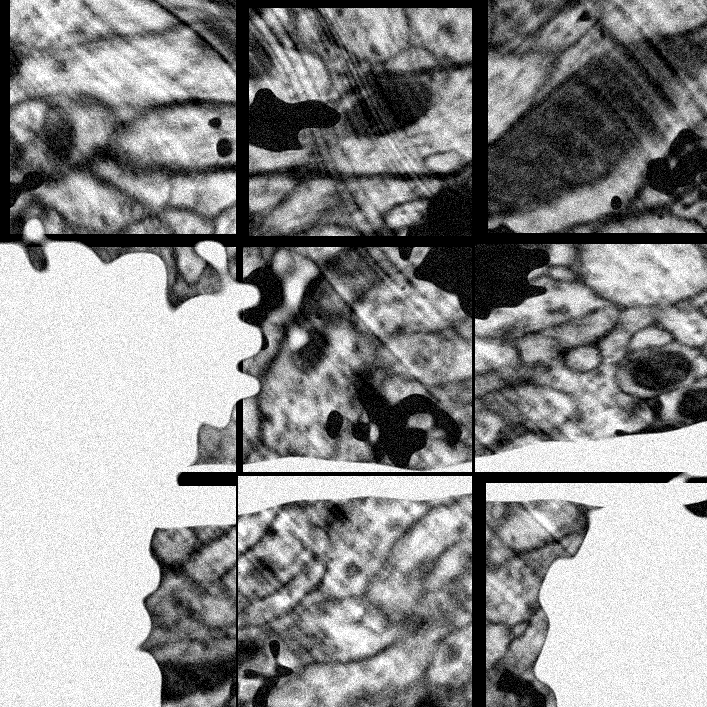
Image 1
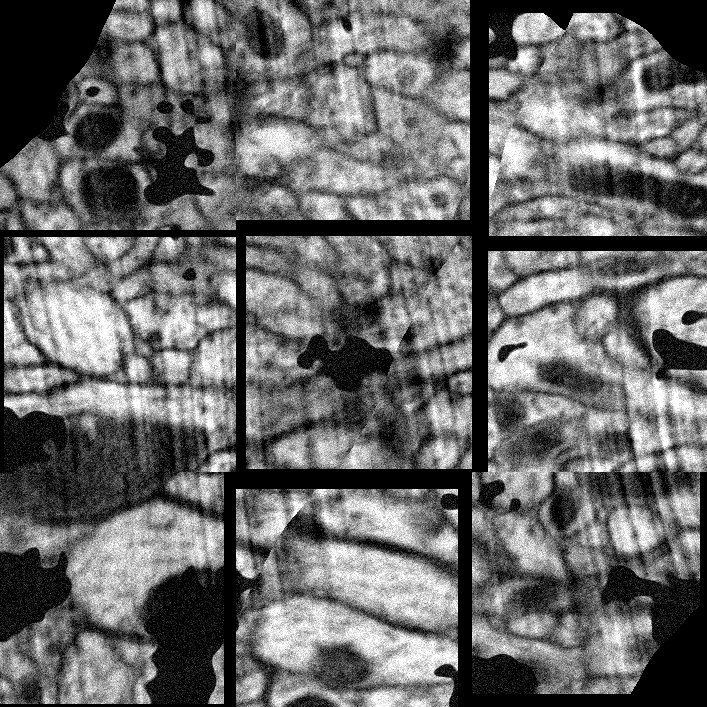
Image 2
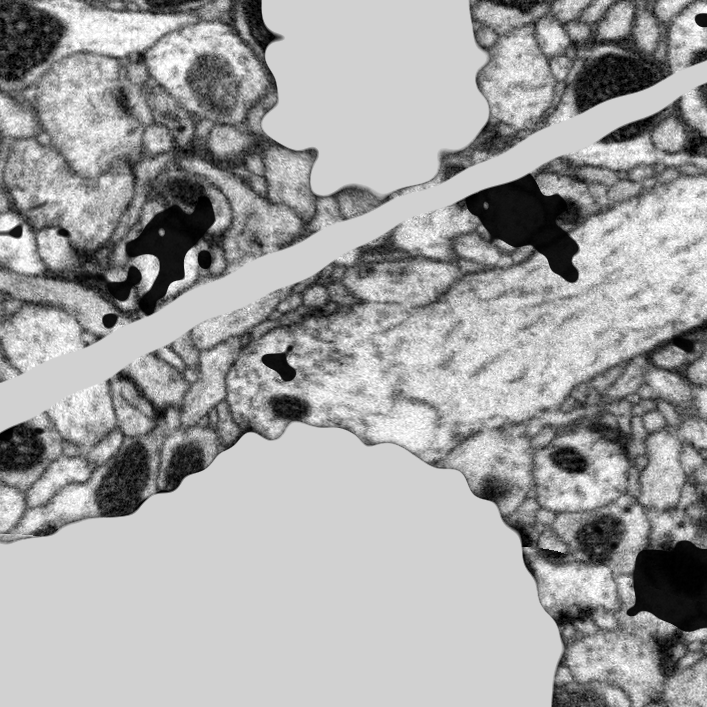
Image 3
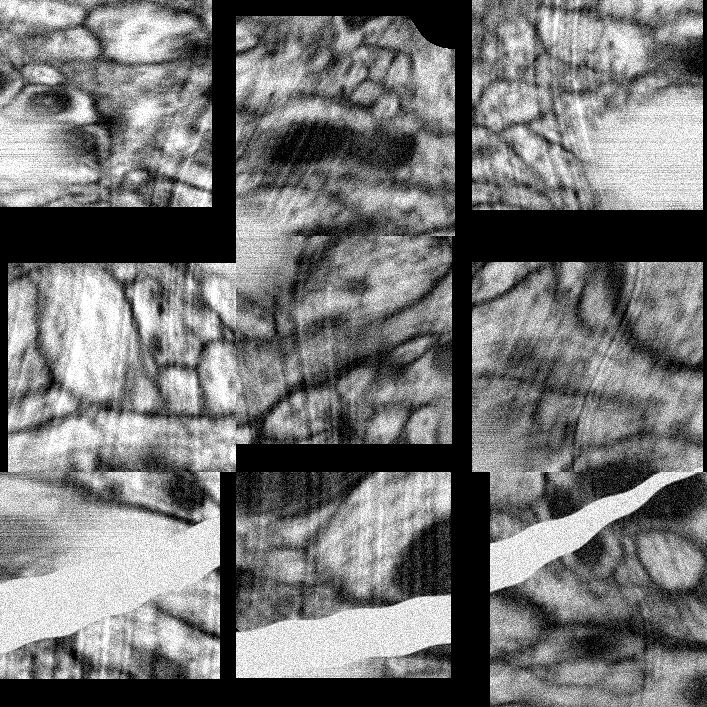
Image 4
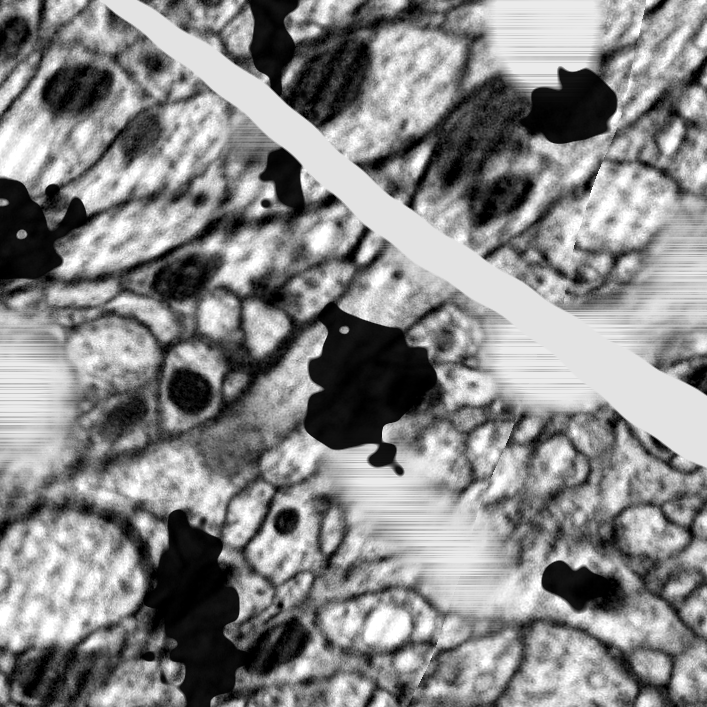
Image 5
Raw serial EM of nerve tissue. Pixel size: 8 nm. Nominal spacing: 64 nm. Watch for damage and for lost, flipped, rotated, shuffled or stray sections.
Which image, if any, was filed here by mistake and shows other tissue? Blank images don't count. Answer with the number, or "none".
3

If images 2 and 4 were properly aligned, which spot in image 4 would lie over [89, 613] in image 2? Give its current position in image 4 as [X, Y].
[338, 587]

